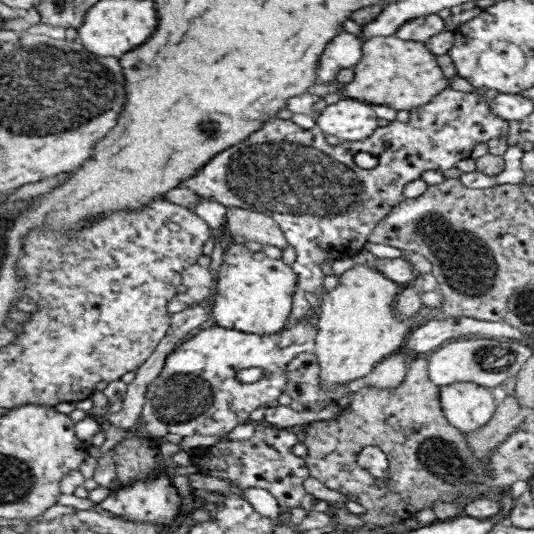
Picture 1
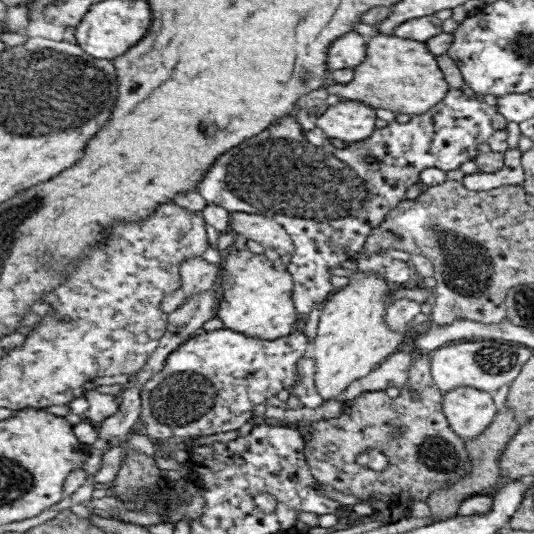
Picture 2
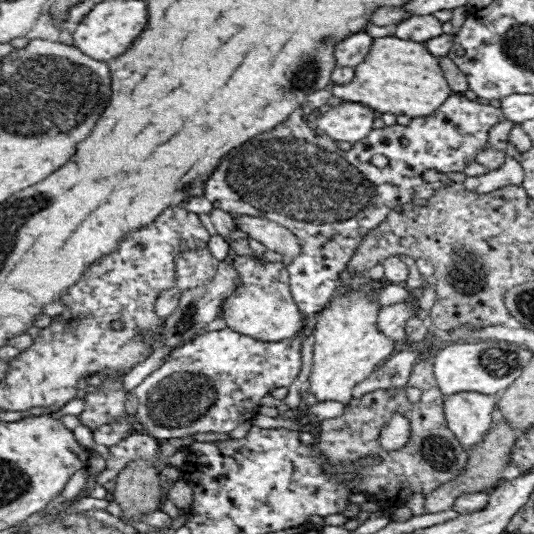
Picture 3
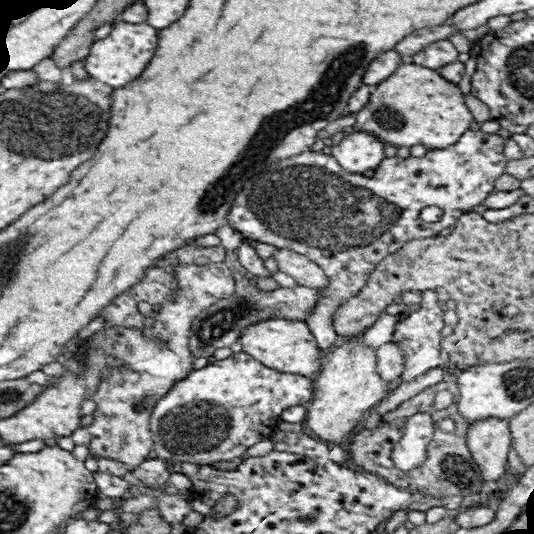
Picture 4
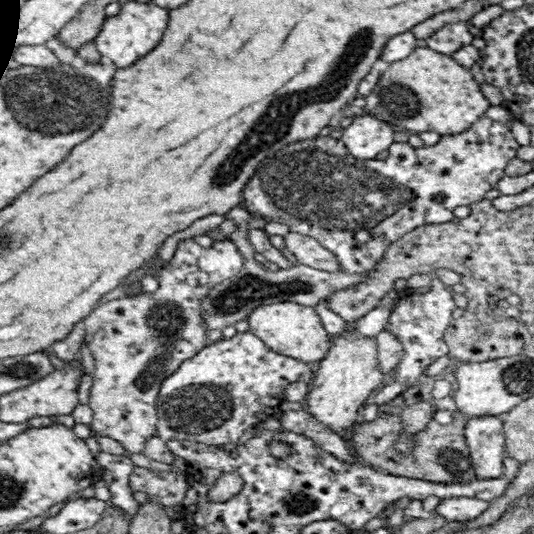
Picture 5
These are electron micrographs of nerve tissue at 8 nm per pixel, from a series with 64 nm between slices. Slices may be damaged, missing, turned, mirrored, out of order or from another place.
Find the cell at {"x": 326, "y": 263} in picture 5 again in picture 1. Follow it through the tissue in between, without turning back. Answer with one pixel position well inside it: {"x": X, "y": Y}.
{"x": 262, "y": 229}

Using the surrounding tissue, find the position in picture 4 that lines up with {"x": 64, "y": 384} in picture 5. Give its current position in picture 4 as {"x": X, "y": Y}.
{"x": 60, "y": 408}

